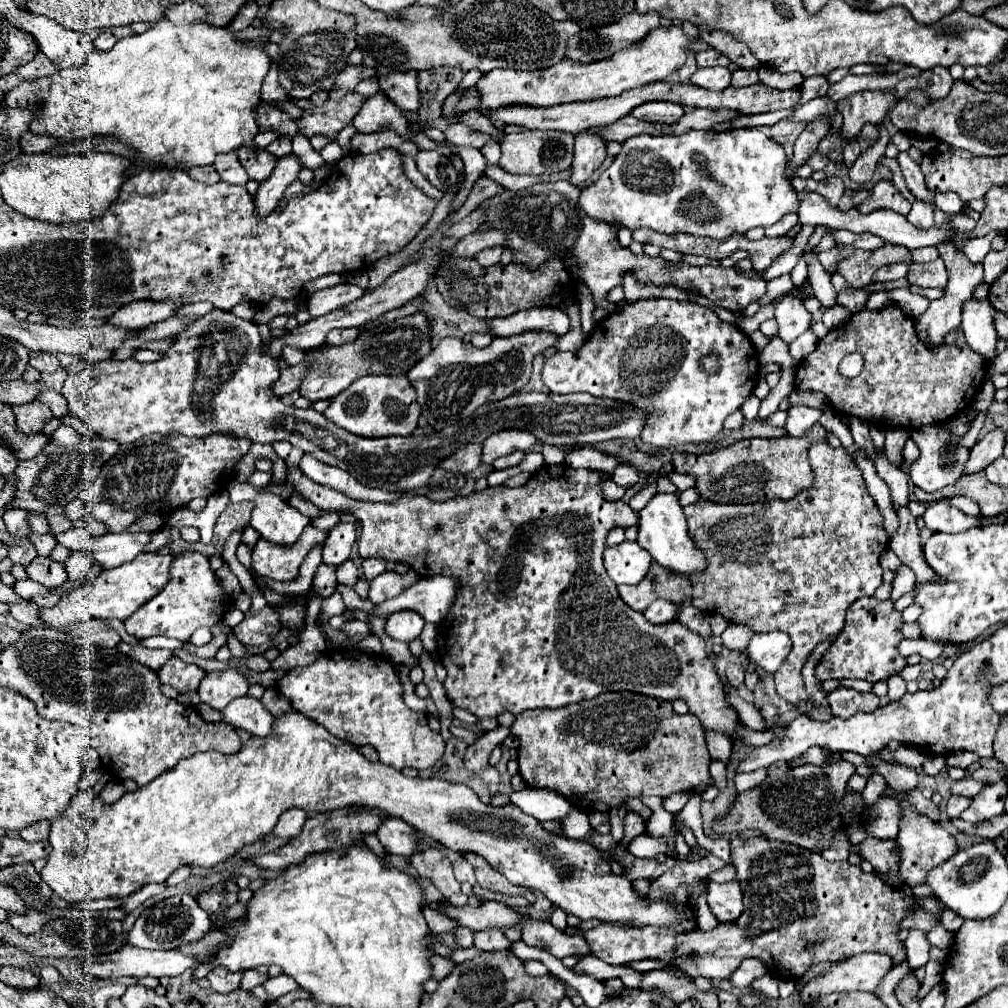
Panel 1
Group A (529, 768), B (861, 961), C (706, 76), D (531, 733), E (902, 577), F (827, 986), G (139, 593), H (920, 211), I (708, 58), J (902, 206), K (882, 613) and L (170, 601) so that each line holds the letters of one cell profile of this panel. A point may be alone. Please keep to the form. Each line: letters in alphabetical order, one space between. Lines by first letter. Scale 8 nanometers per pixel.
A D
B F
C
E
G
H
I
J
K
L

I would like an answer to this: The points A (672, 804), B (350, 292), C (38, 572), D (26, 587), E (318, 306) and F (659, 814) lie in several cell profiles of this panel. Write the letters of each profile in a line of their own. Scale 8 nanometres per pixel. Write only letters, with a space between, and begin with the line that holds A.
A
B E
C
D
F

